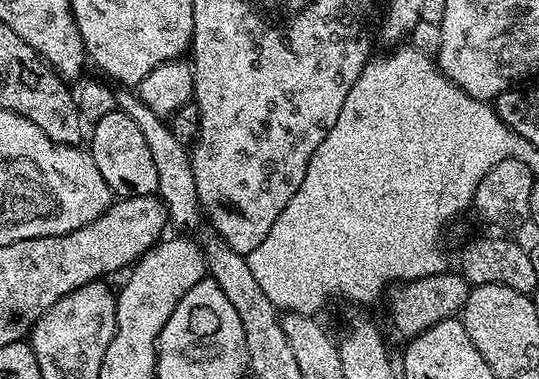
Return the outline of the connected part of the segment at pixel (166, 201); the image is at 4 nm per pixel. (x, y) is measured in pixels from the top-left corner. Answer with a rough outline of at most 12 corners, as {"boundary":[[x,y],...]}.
{"boundary":[[135,90],[116,105],[131,117],[158,169],[158,198],[176,227],[202,208],[189,148]]}

